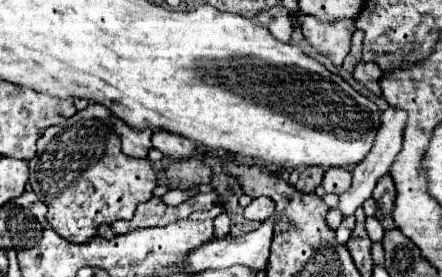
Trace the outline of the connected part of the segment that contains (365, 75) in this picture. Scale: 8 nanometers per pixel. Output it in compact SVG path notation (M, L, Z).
M358 61L354 65L354 77L364 83L372 93L380 95L380 87L378 87L378 81L382 77L382 69L376 65L376 63L362 63Z

